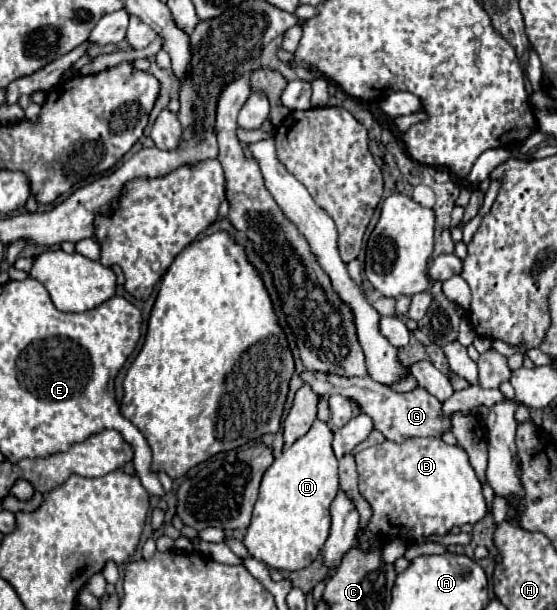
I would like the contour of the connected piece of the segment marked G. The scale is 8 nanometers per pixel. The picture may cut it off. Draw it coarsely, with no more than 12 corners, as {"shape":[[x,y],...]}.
{"shape":[[303,371],[317,395],[359,403],[385,439],[441,437],[451,415],[423,387]]}

